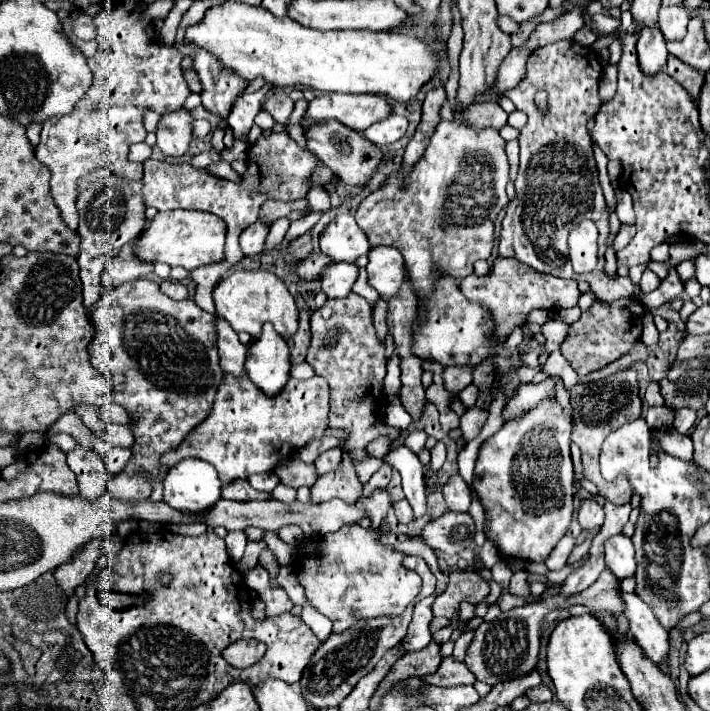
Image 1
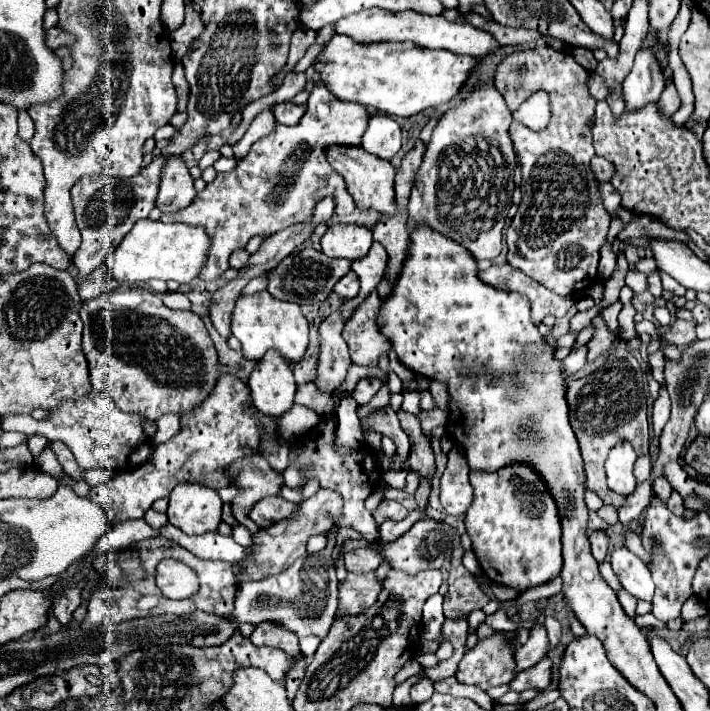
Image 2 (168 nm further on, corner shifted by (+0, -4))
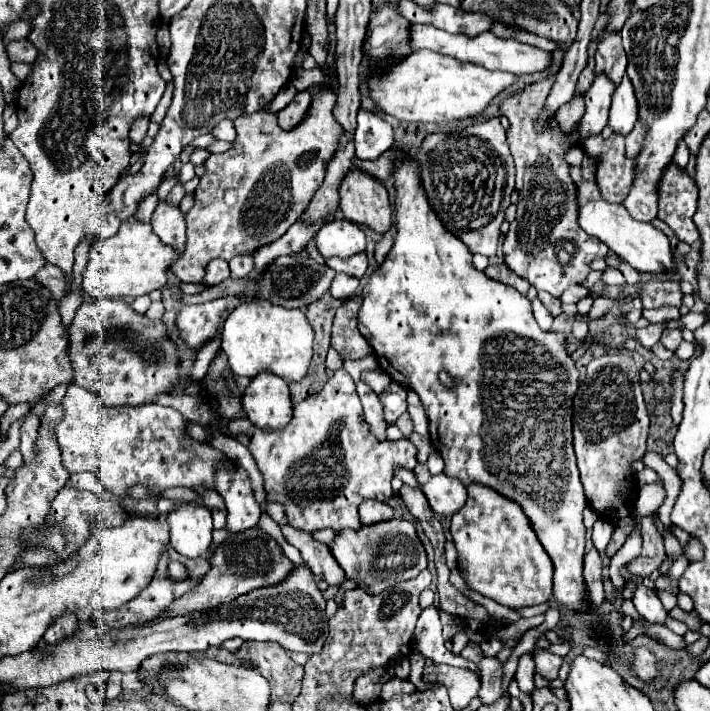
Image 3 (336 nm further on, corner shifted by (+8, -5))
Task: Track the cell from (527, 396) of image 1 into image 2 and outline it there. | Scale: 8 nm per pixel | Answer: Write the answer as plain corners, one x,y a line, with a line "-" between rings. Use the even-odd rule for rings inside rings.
585,347
577,349
567,359
563,359
563,375
565,377
573,377
583,365
585,365

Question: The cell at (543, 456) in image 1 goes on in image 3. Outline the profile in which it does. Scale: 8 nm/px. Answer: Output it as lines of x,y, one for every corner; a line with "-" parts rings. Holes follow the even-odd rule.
469,486
465,506
453,514
451,536
457,548
457,564
463,580
475,592
507,608
537,606
553,596
553,564
543,546
537,542
533,528
521,508
501,498
487,486

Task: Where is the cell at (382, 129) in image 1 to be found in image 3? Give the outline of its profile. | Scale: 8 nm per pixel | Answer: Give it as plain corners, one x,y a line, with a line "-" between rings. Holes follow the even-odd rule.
359,110
357,114
357,130
355,130
355,150
357,158
373,160
379,158
393,146
393,128
381,116

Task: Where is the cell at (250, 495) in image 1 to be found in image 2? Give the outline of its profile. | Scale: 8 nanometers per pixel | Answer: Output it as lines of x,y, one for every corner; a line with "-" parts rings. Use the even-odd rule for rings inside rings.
281,495
275,497
265,497
261,501
257,501
251,511
249,517
259,525
259,527
269,527
285,517
291,517
297,511
297,505
285,501

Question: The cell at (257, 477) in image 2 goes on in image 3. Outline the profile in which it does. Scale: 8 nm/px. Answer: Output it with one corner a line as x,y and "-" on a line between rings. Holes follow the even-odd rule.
69,384
67,394
63,396
63,406
65,406
65,418
57,424
55,438
61,448
63,456
63,466
69,470
69,474
77,472
93,472
99,482
113,494
123,494
127,488
145,482
149,484
155,492
171,486
185,486
185,488
195,488
199,484
211,488
213,486
213,462
221,458
225,462
225,454
211,448
209,444
199,444
191,440
185,434
187,422
175,408
165,408
159,404
143,404
143,406
105,406
105,402
77,386

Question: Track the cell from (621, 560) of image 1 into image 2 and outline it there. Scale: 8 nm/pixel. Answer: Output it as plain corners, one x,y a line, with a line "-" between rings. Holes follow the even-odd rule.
615,547
611,551
611,567
619,577
625,591
637,599
651,601
653,597
653,579
647,565
625,547

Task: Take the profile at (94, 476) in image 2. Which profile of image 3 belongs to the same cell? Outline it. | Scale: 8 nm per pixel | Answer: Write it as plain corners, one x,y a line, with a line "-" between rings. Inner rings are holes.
73,474
69,478
69,484
79,490
91,490
93,494
97,494
103,500
111,498
111,494
101,486
101,482
97,482
97,478
93,478
93,474

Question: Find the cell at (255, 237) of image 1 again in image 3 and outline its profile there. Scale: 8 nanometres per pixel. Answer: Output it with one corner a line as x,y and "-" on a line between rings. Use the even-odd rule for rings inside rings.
211,260
205,266
205,276
201,278
203,286
215,286
229,278
229,264
225,260

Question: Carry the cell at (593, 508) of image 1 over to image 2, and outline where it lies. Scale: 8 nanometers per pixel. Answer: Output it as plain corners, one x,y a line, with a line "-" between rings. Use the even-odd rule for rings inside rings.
595,529
595,531
589,535
589,541
591,541
591,551
593,551
593,557
601,563
601,561
607,557
607,553
609,553
609,549
607,549
609,541
607,541
605,531
603,531
603,529

